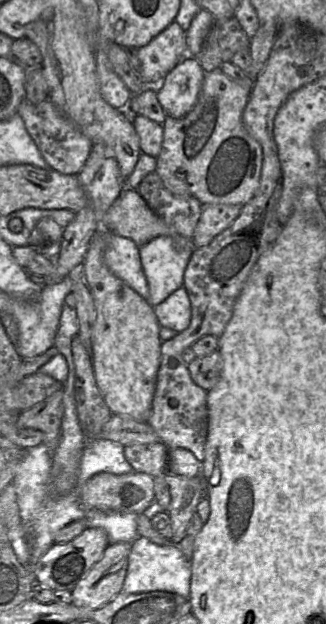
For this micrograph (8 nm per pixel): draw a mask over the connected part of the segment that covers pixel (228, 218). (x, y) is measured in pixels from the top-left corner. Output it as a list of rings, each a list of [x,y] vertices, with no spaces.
[[[204,205],[201,217],[195,228],[193,242],[196,249],[207,246],[211,241],[230,227],[241,213],[240,205]]]

